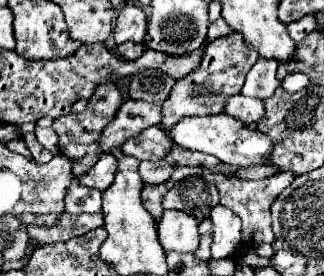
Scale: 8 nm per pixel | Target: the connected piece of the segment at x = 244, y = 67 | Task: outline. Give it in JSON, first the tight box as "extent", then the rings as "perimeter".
{"extent":[162,33,260,133],"perimeter":[[[230,33],[226,37],[220,37],[212,43],[208,43],[202,63],[190,75],[176,81],[172,95],[164,101],[164,105],[162,105],[162,115],[164,115],[162,129],[168,133],[168,127],[174,125],[176,121],[180,121],[184,115],[222,113],[224,99],[228,95],[240,93],[244,79],[246,79],[246,73],[250,71],[250,67],[256,63],[258,57],[260,57],[258,51],[252,45],[248,45],[240,33]]]}

